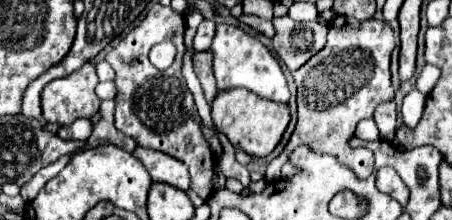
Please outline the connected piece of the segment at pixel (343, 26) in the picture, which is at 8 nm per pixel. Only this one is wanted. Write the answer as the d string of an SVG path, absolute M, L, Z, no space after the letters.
M337 16L329 22L325 48L293 72L293 80L297 84L299 120L285 150L267 166L267 182L277 180L281 176L281 166L299 146L307 146L313 152L329 150L331 156L337 156L341 162L347 162L359 178L367 178L369 172L373 172L373 152L365 148L353 150L349 146L349 140L353 138L359 120L371 118L379 102L391 100L395 96L389 70L393 48L393 30L383 20L371 18L359 22L347 16Z

